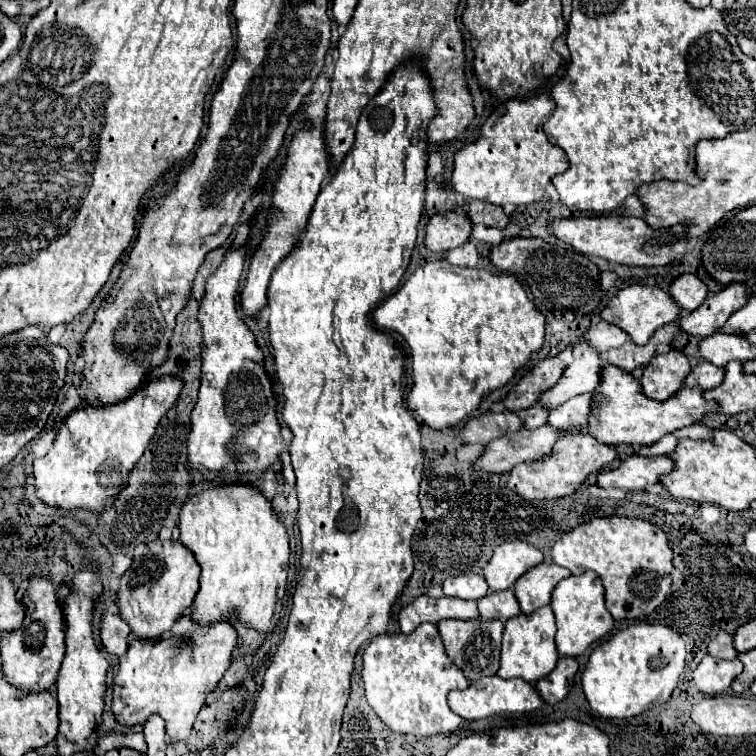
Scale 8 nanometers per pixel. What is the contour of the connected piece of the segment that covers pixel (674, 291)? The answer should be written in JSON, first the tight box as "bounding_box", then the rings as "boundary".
{"bounding_box":[668,274,708,312],"boundary":[[[682,274],[682,276],[678,276],[678,278],[674,278],[670,282],[668,294],[674,298],[674,302],[684,312],[692,312],[692,310],[696,310],[704,302],[704,298],[708,294],[708,288],[694,274]]]}

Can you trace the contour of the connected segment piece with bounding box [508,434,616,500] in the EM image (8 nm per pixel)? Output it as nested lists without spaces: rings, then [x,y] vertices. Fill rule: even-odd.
[[[568,434],[558,438],[552,448],[552,454],[542,460],[520,464],[510,470],[508,488],[526,500],[544,500],[544,498],[560,498],[571,495],[574,490],[590,476],[600,472],[600,468],[608,466],[616,458],[616,448],[598,442],[590,434]]]

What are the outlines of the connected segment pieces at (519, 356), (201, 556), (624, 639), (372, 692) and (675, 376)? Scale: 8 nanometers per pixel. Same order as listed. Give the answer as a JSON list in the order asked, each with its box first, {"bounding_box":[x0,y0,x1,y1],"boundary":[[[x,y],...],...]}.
[{"bounding_box":[372,260,544,430],"boundary":[[[446,260],[426,262],[424,266],[420,266],[420,268],[398,288],[396,294],[388,296],[388,298],[372,312],[372,320],[376,322],[376,326],[386,328],[386,330],[392,330],[392,332],[396,332],[396,334],[400,334],[400,336],[404,338],[404,342],[406,342],[406,346],[408,346],[408,350],[410,350],[412,382],[414,382],[414,386],[412,386],[412,390],[410,390],[410,394],[408,394],[408,398],[406,398],[406,404],[408,404],[408,408],[410,408],[418,418],[422,418],[424,424],[428,424],[428,426],[434,428],[434,430],[452,428],[452,426],[456,426],[458,422],[462,422],[468,414],[472,414],[472,412],[478,408],[478,404],[480,404],[480,400],[482,400],[482,396],[484,396],[486,392],[492,392],[492,390],[496,390],[496,388],[508,384],[508,382],[512,380],[514,372],[516,372],[518,368],[522,368],[522,366],[530,360],[530,356],[542,348],[542,342],[544,342],[544,316],[542,316],[542,312],[530,302],[530,298],[526,296],[522,284],[516,280],[514,274],[492,274],[492,272],[488,272],[488,270],[452,266],[452,264],[446,262]]]},{"bounding_box":[180,484,290,634],"boundary":[[[234,484],[208,488],[192,496],[180,512],[180,542],[194,554],[202,568],[200,590],[192,604],[198,626],[230,622],[268,634],[282,606],[290,544],[284,524],[272,512],[272,504],[254,488]]]},{"bounding_box":[582,624,684,718],"boundary":[[[634,624],[598,644],[582,674],[582,688],[590,708],[602,718],[632,718],[670,698],[684,670],[684,640],[662,624]]]},{"bounding_box":[362,624,468,738],"boundary":[[[420,624],[412,634],[376,636],[364,650],[362,682],[368,704],[394,732],[420,738],[456,732],[464,722],[448,708],[446,696],[450,690],[464,690],[468,678],[444,654],[442,638],[434,624]]]},{"bounding_box":[640,350,690,402],"boundary":[[[670,350],[668,354],[656,354],[644,366],[640,380],[642,394],[660,402],[668,400],[682,388],[688,372],[690,372],[690,362],[682,352]]]}]

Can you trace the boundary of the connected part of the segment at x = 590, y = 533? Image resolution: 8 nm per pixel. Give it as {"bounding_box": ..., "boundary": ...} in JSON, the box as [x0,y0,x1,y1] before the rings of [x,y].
{"bounding_box":[552,516,672,620],"boundary":[[[610,516],[580,524],[554,544],[552,558],[572,574],[594,570],[602,578],[606,608],[614,620],[652,614],[664,602],[672,586],[672,550],[668,538],[656,524],[640,518]]]}

